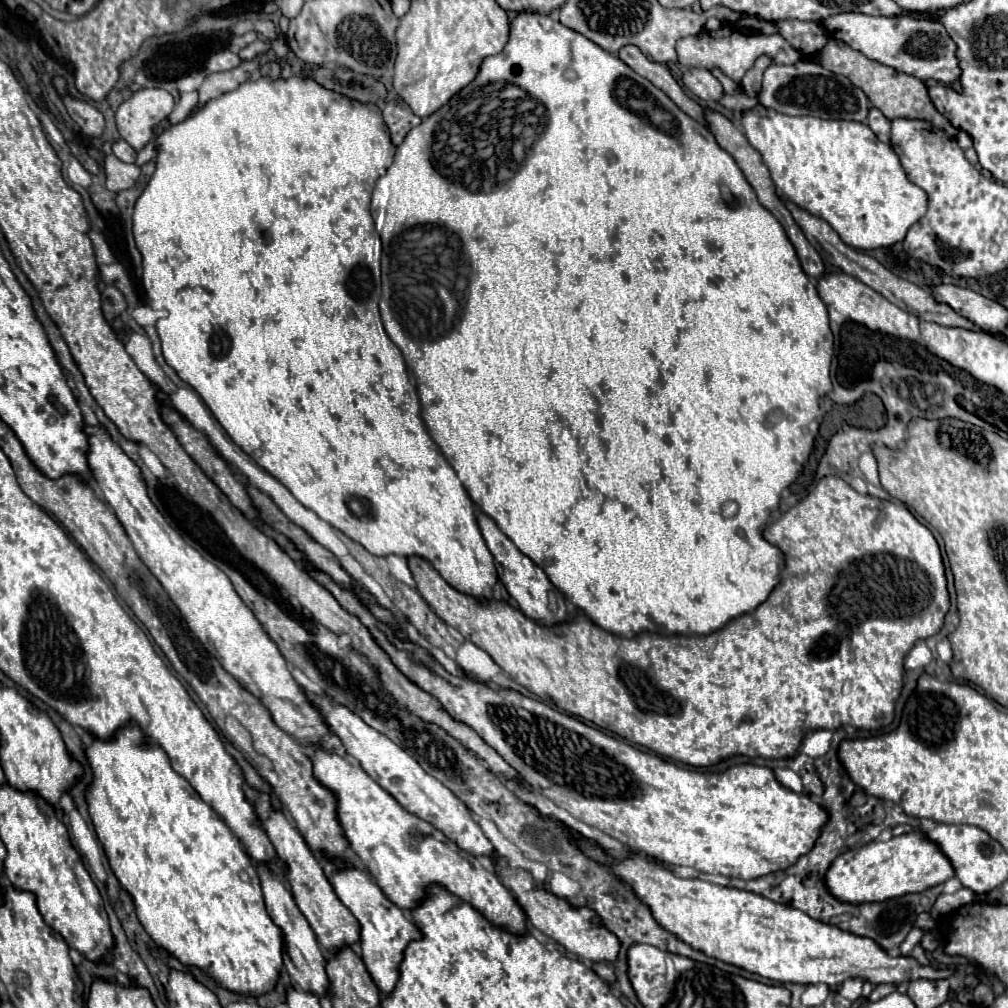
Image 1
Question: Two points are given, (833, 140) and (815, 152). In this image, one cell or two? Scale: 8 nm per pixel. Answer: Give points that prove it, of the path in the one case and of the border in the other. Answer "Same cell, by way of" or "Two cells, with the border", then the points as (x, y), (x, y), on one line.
Same cell, by way of (813, 144)

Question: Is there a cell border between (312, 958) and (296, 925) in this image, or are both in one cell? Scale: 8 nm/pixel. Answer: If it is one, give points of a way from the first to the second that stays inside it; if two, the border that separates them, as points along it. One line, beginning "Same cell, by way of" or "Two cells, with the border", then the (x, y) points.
Same cell, by way of (305, 941)

